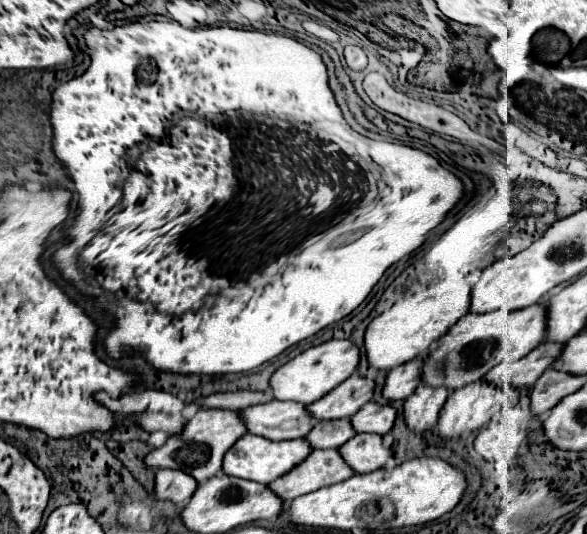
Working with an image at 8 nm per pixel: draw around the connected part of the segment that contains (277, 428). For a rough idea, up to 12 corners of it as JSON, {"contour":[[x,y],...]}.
{"contour":[[271,400],[241,412],[247,430],[271,440],[305,438],[305,404]]}

